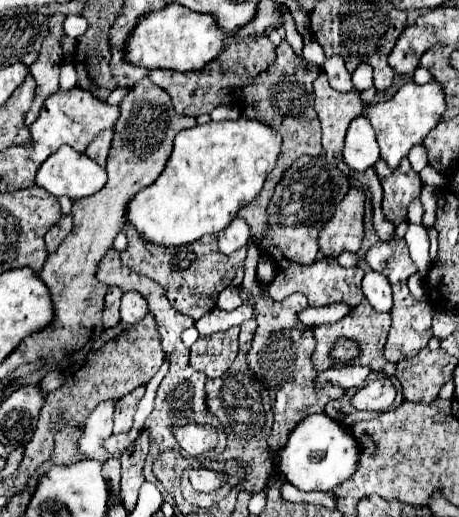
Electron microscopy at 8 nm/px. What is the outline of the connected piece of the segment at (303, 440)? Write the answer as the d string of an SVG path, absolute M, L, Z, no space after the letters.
M325 413L305 417L289 435L281 455L277 455L277 471L287 483L301 491L331 491L339 483L347 481L359 459L359 447L347 427L333 421Z

